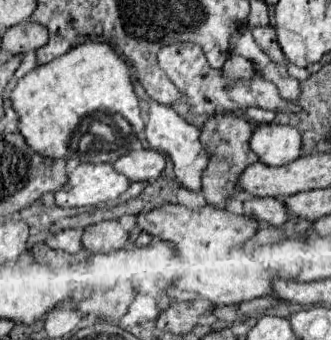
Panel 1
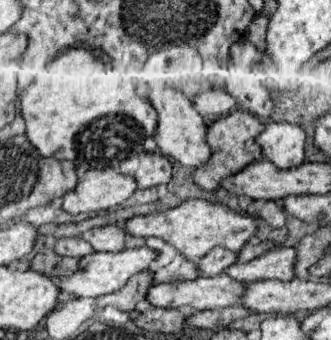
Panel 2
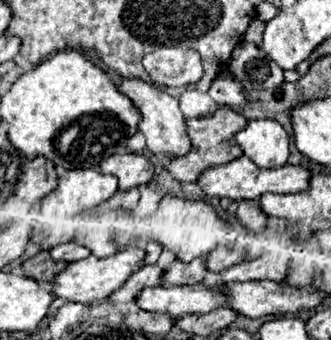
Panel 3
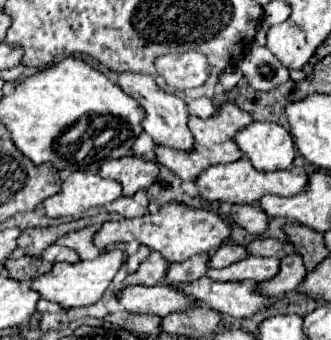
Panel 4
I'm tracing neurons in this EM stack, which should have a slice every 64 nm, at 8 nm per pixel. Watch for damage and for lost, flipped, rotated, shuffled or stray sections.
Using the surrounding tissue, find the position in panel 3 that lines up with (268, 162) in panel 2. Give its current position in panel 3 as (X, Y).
(253, 160)

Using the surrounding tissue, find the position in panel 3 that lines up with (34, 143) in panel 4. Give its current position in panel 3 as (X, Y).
(27, 141)

